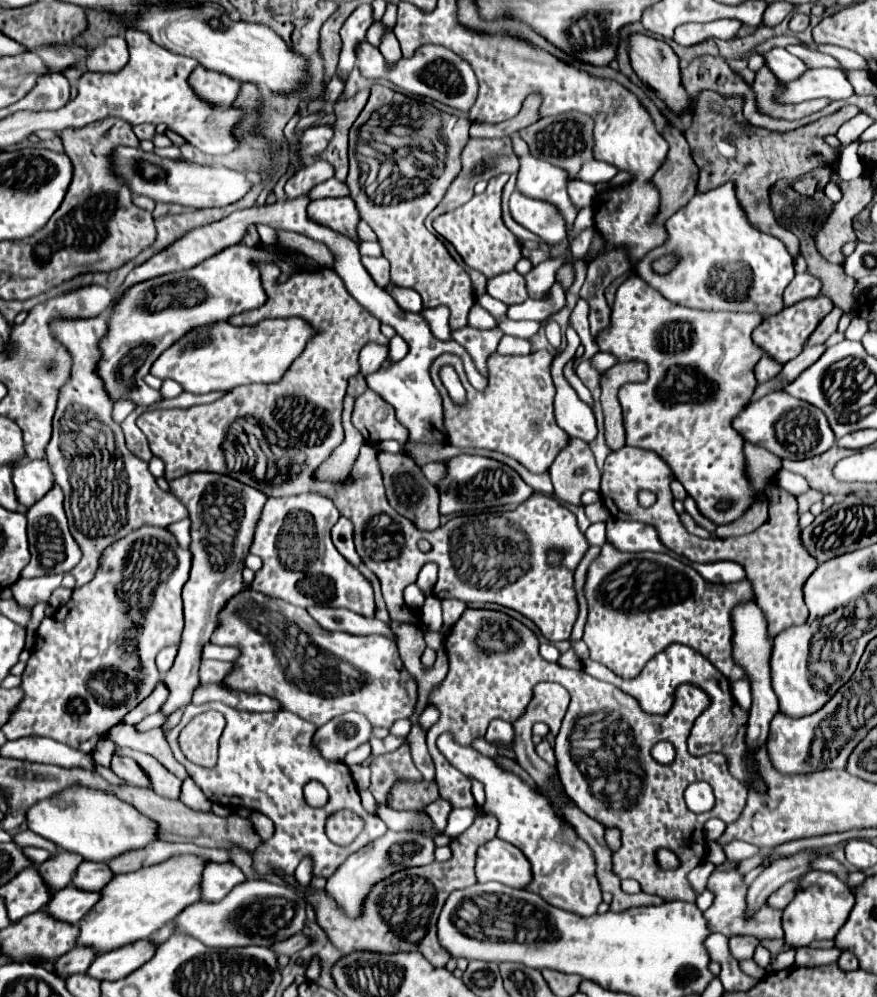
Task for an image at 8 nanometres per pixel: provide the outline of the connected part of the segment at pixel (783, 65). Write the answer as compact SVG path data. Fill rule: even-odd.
M773 48L771 52L765 54L765 60L769 70L773 70L773 74L777 74L777 78L783 82L791 82L799 78L803 72L807 72L805 62L791 56L785 48Z

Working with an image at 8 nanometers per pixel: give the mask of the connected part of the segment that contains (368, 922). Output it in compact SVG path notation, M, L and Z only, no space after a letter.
M479 812L473 824L453 838L451 852L453 856L447 862L431 862L427 866L401 870L385 882L377 884L373 888L373 894L369 894L369 902L365 902L365 918L351 920L325 898L325 890L311 890L303 888L307 892L307 898L315 906L317 912L317 924L327 932L333 946L343 954L353 952L379 952L379 954L397 954L397 952L421 952L435 968L443 968L449 962L449 952L441 950L437 942L437 918L441 912L441 906L445 904L445 898L455 888L465 888L475 884L475 852L481 844L495 838L497 834L497 818L489 812Z

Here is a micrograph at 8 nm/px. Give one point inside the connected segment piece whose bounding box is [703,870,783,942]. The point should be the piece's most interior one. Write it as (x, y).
(726, 916)

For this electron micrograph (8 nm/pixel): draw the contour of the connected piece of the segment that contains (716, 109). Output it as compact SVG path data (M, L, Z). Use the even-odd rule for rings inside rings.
M703 90L697 98L693 98L693 104L691 104L691 114L689 114L691 124L685 130L685 138L691 146L693 160L699 166L699 192L709 192L711 188L717 188L725 182L733 182L735 184L735 196L737 196L741 208L745 210L747 220L751 222L751 226L757 228L759 232L765 232L765 234L771 234L771 236L779 238L787 246L787 252L793 258L797 258L795 236L789 230L777 226L777 222L773 218L773 212L769 208L769 188L781 178L795 182L801 181L801 195L812 197L816 191L816 182L813 178L806 179L805 175L811 168L829 166L833 170L831 180L839 182L839 188L843 190L845 182L839 180L837 174L835 174L837 152L823 142L823 136L835 134L837 128L843 122L857 116L861 110L857 106L843 106L839 112L835 112L831 116L825 116L825 118L819 118L819 120L815 120L807 126L797 128L797 130L771 132L767 128L741 124L737 120L725 118L725 114L721 110L723 108L721 102L723 102L723 98L717 92ZM723 132L727 132L727 138L723 138ZM723 140L731 142L737 148L735 156L725 158L725 156L719 154L717 144L723 142Z

